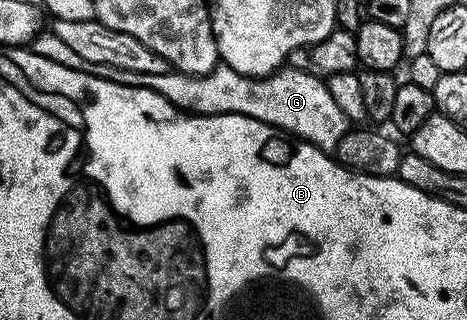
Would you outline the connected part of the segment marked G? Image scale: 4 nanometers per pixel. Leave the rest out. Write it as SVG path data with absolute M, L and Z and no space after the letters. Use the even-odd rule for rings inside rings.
M39 32L33 40L32 49L36 56L44 56L56 64L64 64L64 68L72 68L97 78L112 80L112 84L124 84L156 92L183 112L243 114L266 122L295 138L302 139L303 142L311 142L313 146L319 146L321 150L327 152L337 151L340 140L348 129L348 120L344 112L340 112L336 100L332 100L332 92L328 92L325 81L308 72L279 68L264 78L249 78L225 64L215 66L214 70L207 74L128 72L104 64L92 64L92 60L83 60L74 49L64 44L64 40L60 40L60 36L52 32Z

